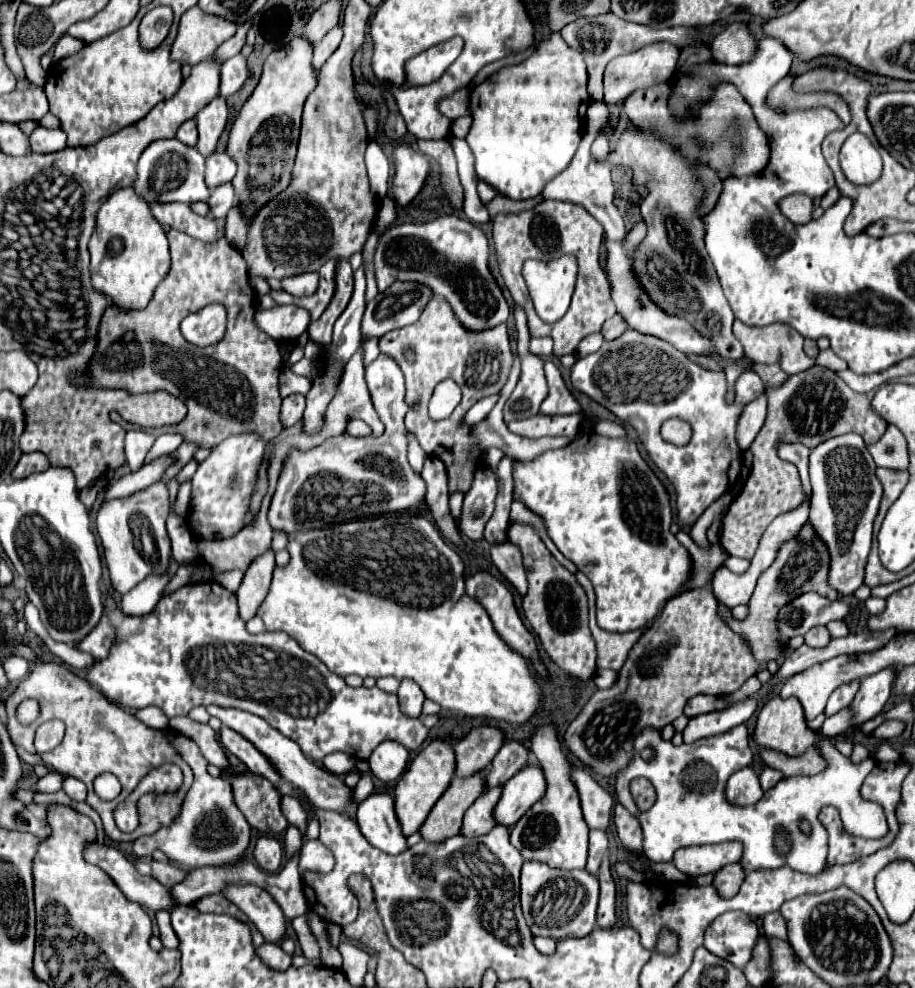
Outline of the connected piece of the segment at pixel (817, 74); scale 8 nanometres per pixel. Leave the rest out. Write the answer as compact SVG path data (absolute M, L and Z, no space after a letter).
M815 68L815 70L807 70L795 80L795 90L801 90L801 92L833 90L841 94L849 102L851 114L853 114L853 120L847 126L847 132L859 130L861 134L867 134L875 146L879 146L879 140L875 138L875 132L867 118L867 100L871 94L871 82L859 76L853 76L845 70Z

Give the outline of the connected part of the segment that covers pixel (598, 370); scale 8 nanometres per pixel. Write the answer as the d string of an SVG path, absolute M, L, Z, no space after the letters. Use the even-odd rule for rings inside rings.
M627 330L613 342L605 342L595 354L579 358L571 370L571 384L611 410L621 422L637 428L651 460L675 486L677 516L683 524L693 524L713 500L731 490L739 480L743 456L735 442L735 420L743 404L755 400L765 390L761 378L747 370L737 380L735 402L727 406L727 384L721 370L705 370L669 342L639 334L637 330ZM679 416L687 416L693 430L691 442L685 446L673 446L659 434L665 420Z

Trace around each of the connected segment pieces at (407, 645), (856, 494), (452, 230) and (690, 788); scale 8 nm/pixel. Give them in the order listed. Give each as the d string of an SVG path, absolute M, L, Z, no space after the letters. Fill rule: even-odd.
M407 514L407 516L383 516L383 518L375 518L375 520L357 520L355 526L353 524L343 524L341 526L341 536L335 534L333 528L307 530L307 532L295 534L289 540L287 550L291 554L291 560L289 560L287 566L283 566L283 568L277 566L273 570L273 582L271 582L269 592L267 592L265 600L261 602L257 614L265 622L265 630L287 632L291 638L295 638L301 644L301 648L305 648L307 652L311 652L319 660L323 660L323 664L327 664L327 668L333 670L335 674L339 674L339 676L357 674L361 678L365 678L365 676L373 676L373 678L395 676L397 680L407 676L407 678L413 678L421 686L425 696L429 700L437 702L443 710L473 714L473 716L483 716L483 718L493 718L493 720L503 720L503 722L509 722L509 724L523 724L523 722L531 720L531 716L541 708L539 706L541 690L539 690L539 684L535 682L535 678L531 676L529 664L525 662L525 658L515 654L495 634L495 628L493 628L493 624L487 616L487 610L479 602L475 602L473 598L467 596L461 558L443 542L437 528L425 516ZM349 584L369 584L369 590L359 590L359 588L353 588Z
M843 434L811 450L809 476L813 488L809 520L831 554L829 582L835 590L857 590L863 584L873 520L883 498L883 486L875 478L875 462L859 434Z
M439 216L423 224L395 224L389 228L375 248L375 280L379 292L387 290L395 280L425 284L433 296L445 298L459 322L471 330L493 328L507 320L511 308L489 268L487 234L473 222L459 216Z
M739 724L733 726L731 730L705 738L705 740L697 740L693 744L679 744L675 746L671 740L663 740L661 732L655 730L653 726L645 726L633 742L633 758L627 764L627 768L623 768L617 778L615 778L615 790L617 790L617 798L619 802L641 822L643 828L643 854L651 860L651 862L671 862L673 854L683 848L683 846L701 846L701 844L721 844L721 842L729 842L729 840L739 840L745 846L745 854L743 854L741 863L745 872L751 870L761 870L761 868L781 868L781 866L791 866L797 872L805 872L805 874L819 874L825 868L825 856L827 856L827 834L821 826L821 822L817 820L817 814L823 806L833 804L840 812L840 818L845 832L859 838L867 838L867 840L879 840L885 836L885 814L883 808L879 804L867 802L861 798L859 788L863 784L863 780L867 778L867 774L871 774L871 770L875 768L875 760L867 758L861 764L853 764L851 758L843 756L833 738L821 738L817 744L817 750L821 752L821 756L827 762L827 768L815 776L793 776L793 778L783 778L779 780L771 790L765 792L765 796L753 804L753 806L735 806L735 804L727 804L727 796L725 796L725 786L727 780L733 772L737 772L743 766L751 764L751 746L749 746L749 734L747 734L747 726ZM645 744L655 744L657 756L653 762L645 762L639 752L645 748ZM645 776L657 792L657 800L655 804L641 812L629 792L629 782L633 778ZM807 820L811 824L811 834L805 834L801 830L801 822ZM775 826L783 826L785 830L791 832L791 840L793 840L793 850L787 856L779 856L773 848L773 838L775 838Z

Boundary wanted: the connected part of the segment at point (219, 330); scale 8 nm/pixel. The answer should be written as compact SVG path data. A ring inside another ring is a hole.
M221 304L205 306L181 322L181 332L195 346L217 344L225 332L225 308Z

